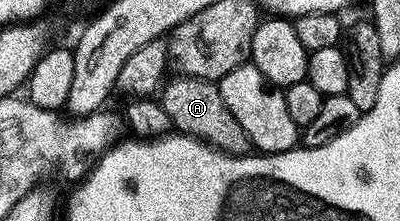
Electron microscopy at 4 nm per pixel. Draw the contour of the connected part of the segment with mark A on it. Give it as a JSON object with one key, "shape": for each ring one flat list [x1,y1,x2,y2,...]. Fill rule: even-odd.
{"shape":[[182,75,171,79,162,86,159,102,162,114,167,115,176,132,194,137,195,140,200,140,211,148,219,149,231,156,244,156,250,150,250,141,244,135,241,123,233,118,233,113,225,106,216,82]]}

